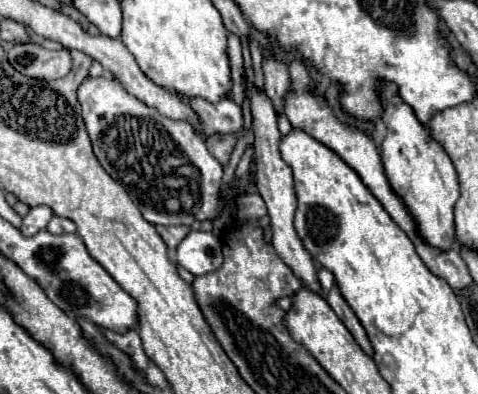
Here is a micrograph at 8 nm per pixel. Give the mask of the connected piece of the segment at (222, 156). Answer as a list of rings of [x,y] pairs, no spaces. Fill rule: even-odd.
[[[209,135],[205,139],[207,143],[207,149],[209,153],[219,159],[221,165],[227,165],[229,163],[229,155],[237,143],[237,135]]]

